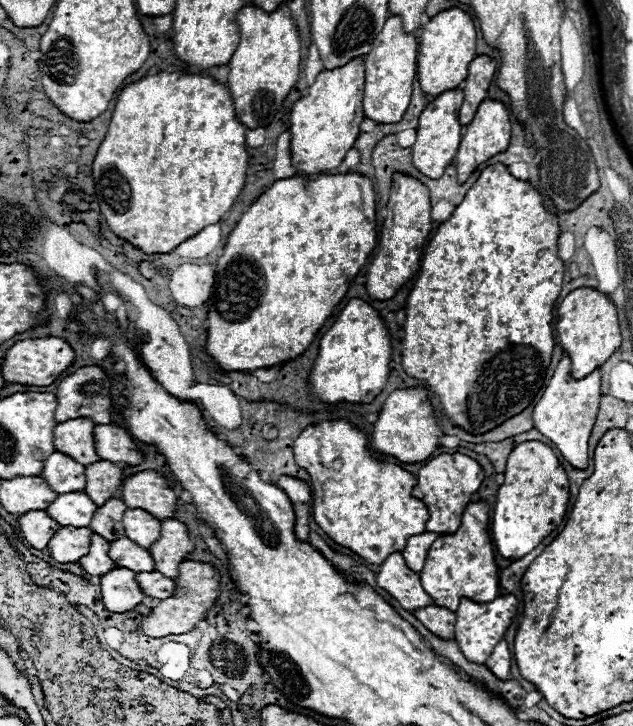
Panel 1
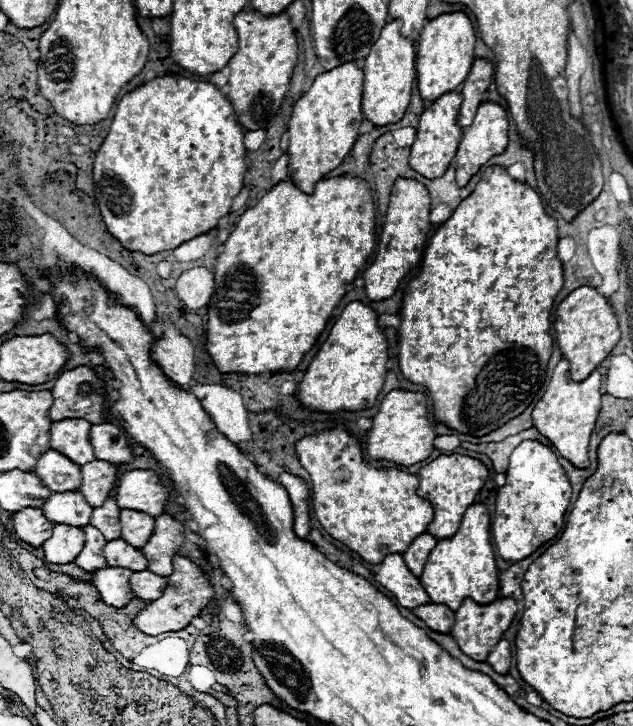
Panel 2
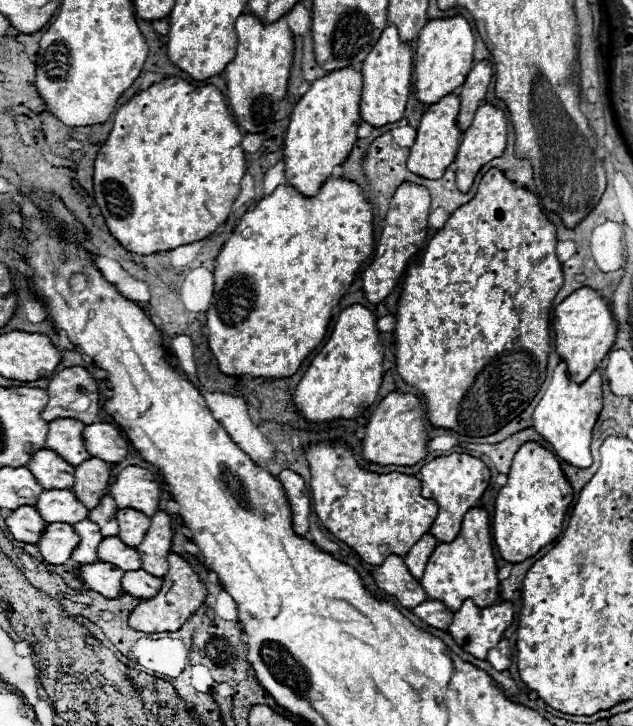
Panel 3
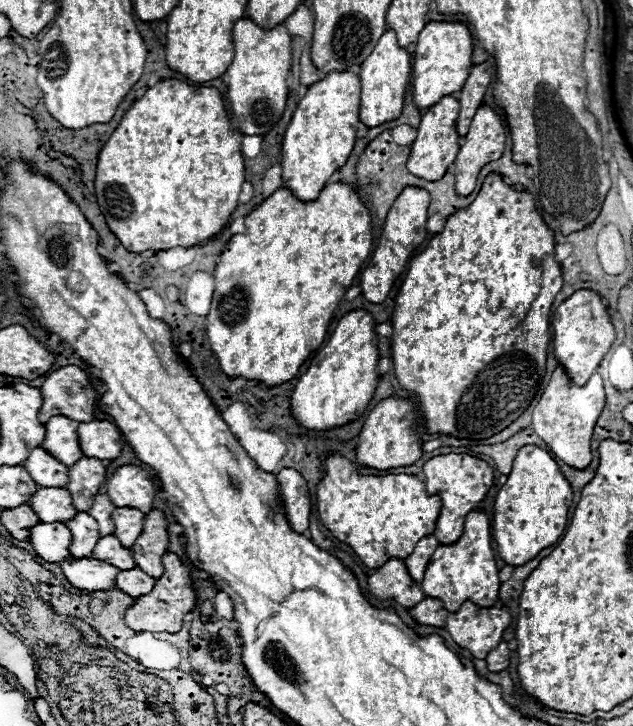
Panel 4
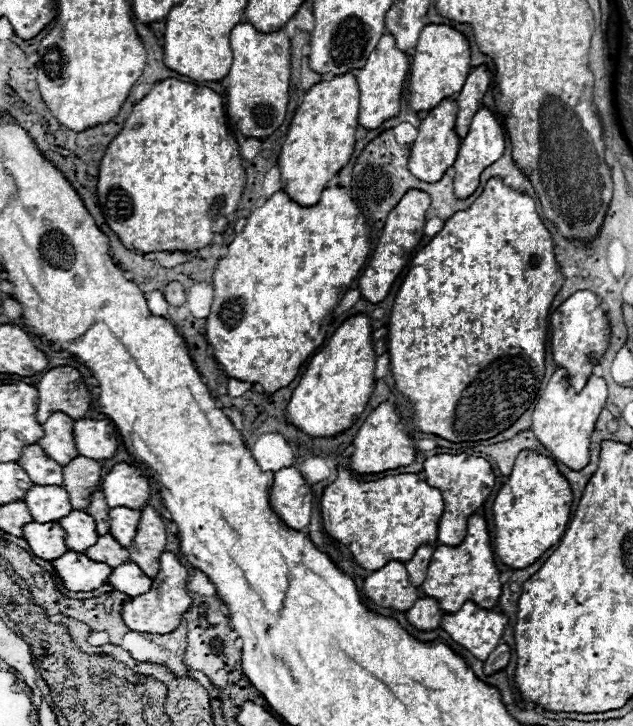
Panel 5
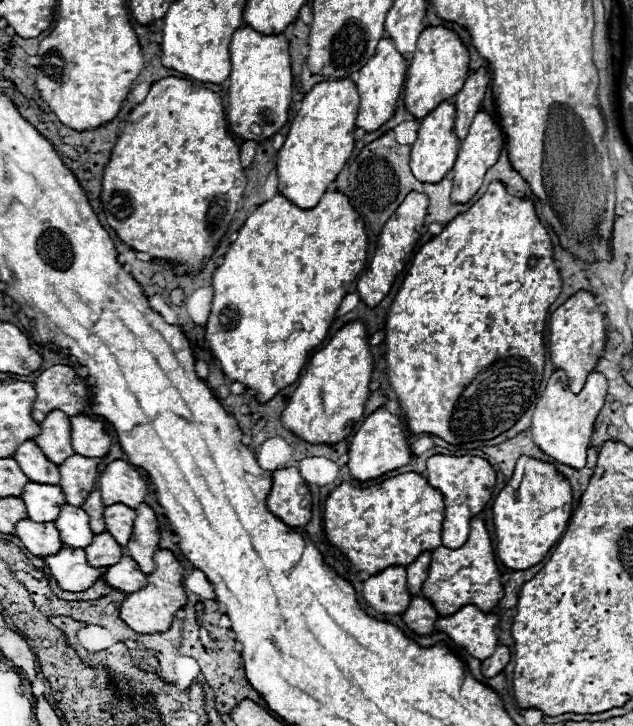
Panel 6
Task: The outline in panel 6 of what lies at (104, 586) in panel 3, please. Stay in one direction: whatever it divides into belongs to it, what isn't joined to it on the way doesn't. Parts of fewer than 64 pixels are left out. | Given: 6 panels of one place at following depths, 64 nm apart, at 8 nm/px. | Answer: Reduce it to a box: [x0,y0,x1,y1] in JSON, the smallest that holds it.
[44,546,106,592]

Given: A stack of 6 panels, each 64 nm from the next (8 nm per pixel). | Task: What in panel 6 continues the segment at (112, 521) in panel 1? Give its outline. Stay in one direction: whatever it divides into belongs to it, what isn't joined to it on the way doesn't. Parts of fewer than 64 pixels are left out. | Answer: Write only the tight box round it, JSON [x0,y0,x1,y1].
[82,490,106,534]

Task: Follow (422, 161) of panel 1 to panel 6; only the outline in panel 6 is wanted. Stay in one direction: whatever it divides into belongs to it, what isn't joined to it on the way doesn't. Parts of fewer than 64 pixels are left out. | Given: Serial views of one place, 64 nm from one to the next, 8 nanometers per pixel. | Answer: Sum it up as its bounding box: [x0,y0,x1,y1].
[410,102,460,184]

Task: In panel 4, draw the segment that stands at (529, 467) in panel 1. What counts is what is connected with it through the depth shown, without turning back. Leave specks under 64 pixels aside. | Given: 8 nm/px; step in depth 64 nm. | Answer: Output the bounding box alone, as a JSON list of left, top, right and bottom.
[494,444,572,566]

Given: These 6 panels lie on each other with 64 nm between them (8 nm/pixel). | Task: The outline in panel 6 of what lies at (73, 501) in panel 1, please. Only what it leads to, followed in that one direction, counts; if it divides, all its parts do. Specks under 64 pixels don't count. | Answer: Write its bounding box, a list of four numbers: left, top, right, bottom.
[20,480,66,522]

